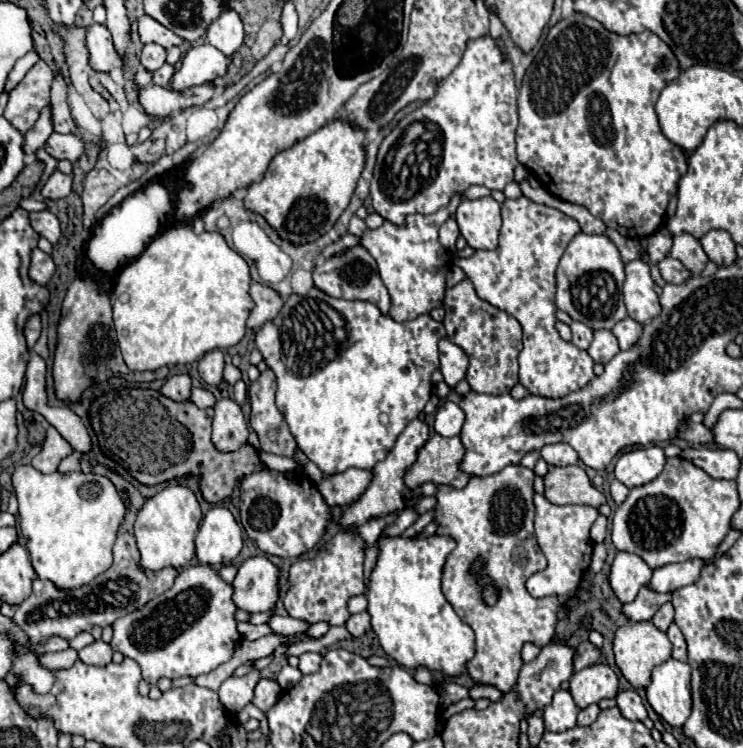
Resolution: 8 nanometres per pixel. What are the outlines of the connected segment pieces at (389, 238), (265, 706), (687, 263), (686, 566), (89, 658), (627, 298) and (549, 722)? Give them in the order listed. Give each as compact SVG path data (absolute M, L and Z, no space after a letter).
M480 185L469 187L464 193L452 197L448 207L438 209L432 215L410 215L406 225L396 227L392 223L384 223L378 229L366 229L360 237L360 243L368 249L368 253L376 259L380 277L390 293L392 307L390 317L396 321L410 321L418 315L430 313L434 307L440 307L446 291L446 273L450 269L450 255L438 241L440 225L452 217L454 209L461 203L462 197L473 200L489 196L491 191Z
M260 679L258 685L256 685L256 691L254 691L254 705L262 711L268 711L282 695L282 689L278 683L274 681L268 681L268 679Z
M688 233L674 235L674 245L672 245L670 257L678 259L692 275L700 275L708 261L708 255L704 253L700 241Z
M690 559L684 563L670 563L670 565L658 567L652 575L650 589L656 593L672 593L680 587L694 583L702 567L704 567L702 559Z
M94 639L94 643L90 643L78 651L78 657L80 657L80 661L90 663L90 665L106 665L112 661L112 647L110 647L110 643L102 641L102 639Z
M632 261L626 265L624 281L624 303L628 315L638 323L648 323L660 313L658 295L654 293L654 283L650 279L650 267L644 261Z
M558 689L552 703L544 707L544 725L548 731L566 731L576 725L578 707L568 691Z

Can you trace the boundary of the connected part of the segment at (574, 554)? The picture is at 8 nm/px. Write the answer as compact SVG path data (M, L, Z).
M534 493L534 507L536 507L536 519L534 519L536 539L538 539L538 547L548 559L548 567L532 575L526 581L526 588L534 598L556 595L564 599L568 593L572 593L578 587L586 567L590 565L590 555L592 555L590 529L598 517L598 511L588 505L558 507L540 493Z

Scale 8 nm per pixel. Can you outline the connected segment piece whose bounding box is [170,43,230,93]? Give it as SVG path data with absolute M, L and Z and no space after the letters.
M204 43L204 45L194 45L182 59L180 69L172 75L170 89L172 91L186 91L190 87L214 81L216 77L226 73L226 67L230 63L230 57L220 53L216 47Z

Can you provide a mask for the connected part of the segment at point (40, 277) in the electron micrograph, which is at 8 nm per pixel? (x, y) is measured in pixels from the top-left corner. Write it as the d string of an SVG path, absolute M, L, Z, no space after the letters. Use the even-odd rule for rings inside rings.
M40 249L32 251L32 265L30 265L30 279L34 279L38 285L48 285L48 281L52 279L56 271L56 265L52 261L52 257Z

